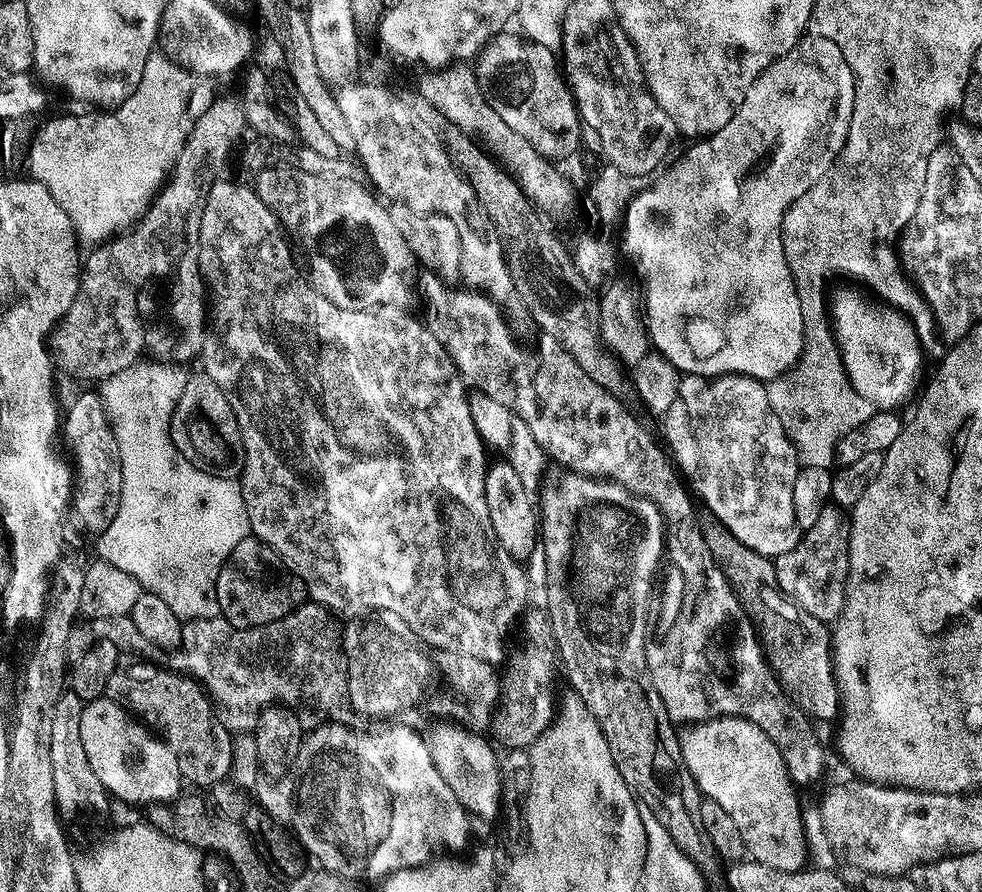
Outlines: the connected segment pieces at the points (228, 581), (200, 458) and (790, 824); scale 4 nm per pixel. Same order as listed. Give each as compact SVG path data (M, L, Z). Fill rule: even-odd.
M261 540L238 542L226 558L216 583L220 615L235 628L261 628L295 612L306 600L304 583L284 565L284 559Z
M203 370L189 375L182 390L182 398L174 406L170 422L170 434L174 446L198 470L209 472L212 476L236 478L244 470L244 443L238 430L238 418L226 402L226 394L218 387L218 382Z
M723 714L715 720L709 718L701 720L691 726L685 727L679 733L680 753L684 759L686 770L691 774L692 781L695 782L699 795L701 797L718 802L718 806L722 806L722 810L726 810L726 814L730 814L730 818L734 818L734 826L738 826L738 830L742 834L742 842L744 843L744 851L755 863L773 868L774 870L782 870L783 872L799 872L805 867L804 864L808 860L808 850L810 851L810 840L806 835L806 817L800 813L800 800L796 797L798 792L797 785L792 782L792 775L788 772L786 762L782 758L782 754L778 750L778 746L772 739L753 723L752 720L746 720L739 714Z

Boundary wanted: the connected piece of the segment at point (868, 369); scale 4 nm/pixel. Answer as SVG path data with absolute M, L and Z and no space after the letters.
M844 288L830 300L832 331L836 334L836 345L840 347L840 357L854 390L862 394L876 410L900 410L904 403L917 395L921 387L920 375L924 372L926 355L919 342L919 334L909 318L897 310L872 312L872 308L852 288Z

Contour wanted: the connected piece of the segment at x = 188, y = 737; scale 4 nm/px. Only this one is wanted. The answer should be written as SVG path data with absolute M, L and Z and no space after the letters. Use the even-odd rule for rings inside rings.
M144 658L133 661L133 664L121 663L110 674L106 696L168 744L189 785L197 784L204 788L200 790L208 790L214 784L225 783L231 774L234 736L218 715L212 697L190 676Z

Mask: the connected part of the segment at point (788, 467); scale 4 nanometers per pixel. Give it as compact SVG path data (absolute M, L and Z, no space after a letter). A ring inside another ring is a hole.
M684 376L681 379L678 394L674 398L674 406L670 406L670 410L663 413L662 420L664 420L664 436L668 439L666 448L675 467L682 473L683 479L694 489L699 503L701 500L712 511L711 519L715 523L724 527L735 540L742 542L742 546L746 546L750 551L763 556L775 558L794 550L802 535L802 530L794 518L794 478L798 478L802 465L799 456L796 454L796 447L790 442L782 422L778 422L778 414L774 414L774 410L770 406L768 389L761 381L754 380L749 376L713 376L711 378Z

